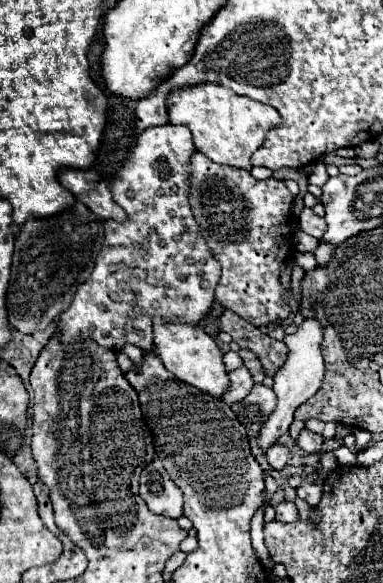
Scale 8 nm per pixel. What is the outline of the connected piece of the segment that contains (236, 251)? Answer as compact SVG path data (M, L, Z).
M195 152L189 160L189 206L193 212L193 218L201 226L203 238L207 240L207 248L213 254L215 260L221 264L221 278L215 288L217 302L223 304L223 308L233 310L247 322L255 326L267 326L271 322L285 320L291 312L291 308L281 298L281 282L279 274L283 264L289 260L295 248L293 232L289 226L289 214L293 206L293 194L287 190L283 180L267 178L257 180L251 176L251 172L217 164L203 154Z

